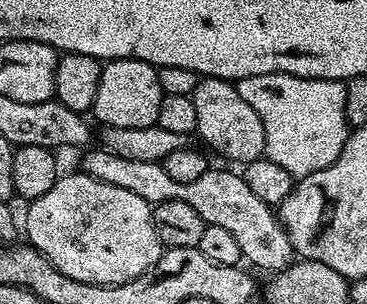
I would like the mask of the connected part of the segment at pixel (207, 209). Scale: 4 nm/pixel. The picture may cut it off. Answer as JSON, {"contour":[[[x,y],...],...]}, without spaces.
{"contour":[[[101,146],[94,147],[81,153],[83,156],[80,168],[87,176],[100,182],[108,182],[108,186],[120,186],[120,190],[132,190],[132,194],[140,194],[140,198],[144,198],[152,206],[169,200],[188,202],[188,206],[192,206],[192,210],[200,214],[205,224],[230,231],[232,238],[236,238],[240,245],[243,261],[247,265],[255,264],[256,267],[263,268],[266,274],[282,272],[294,263],[296,253],[277,211],[265,204],[237,171],[229,167],[212,166],[193,182],[175,182],[173,178],[168,178],[168,170],[164,170],[161,164],[135,162],[129,158],[120,158]]]}

